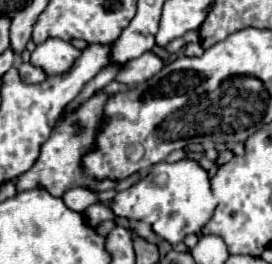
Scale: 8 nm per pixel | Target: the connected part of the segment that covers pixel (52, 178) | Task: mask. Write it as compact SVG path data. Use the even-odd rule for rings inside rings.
M99 91L85 105L81 105L79 111L75 111L67 119L55 123L55 127L51 131L51 137L41 145L41 155L37 157L37 163L33 165L33 169L29 169L27 173L23 173L19 177L17 191L27 191L27 189L35 189L37 185L43 185L53 197L63 197L63 193L71 187L91 187L95 191L107 191L107 189L113 189L117 185L117 183L111 183L109 179L103 181L103 183L89 181L81 171L81 155L93 145L95 129L101 123L103 103L107 101L107 97L109 95Z

